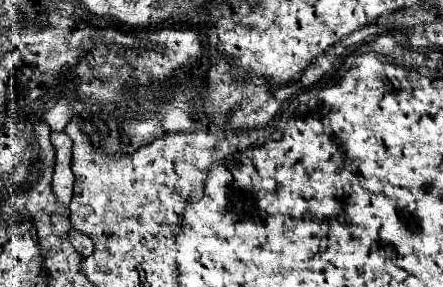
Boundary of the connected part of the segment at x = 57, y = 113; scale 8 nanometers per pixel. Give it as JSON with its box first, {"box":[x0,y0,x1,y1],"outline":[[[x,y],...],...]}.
{"box":[41,99,73,131],"outline":[[[59,99],[51,109],[47,109],[47,111],[41,115],[41,121],[49,123],[49,125],[51,125],[51,131],[63,131],[65,125],[69,123],[71,115],[73,115],[71,105],[69,105],[65,99]]]}

